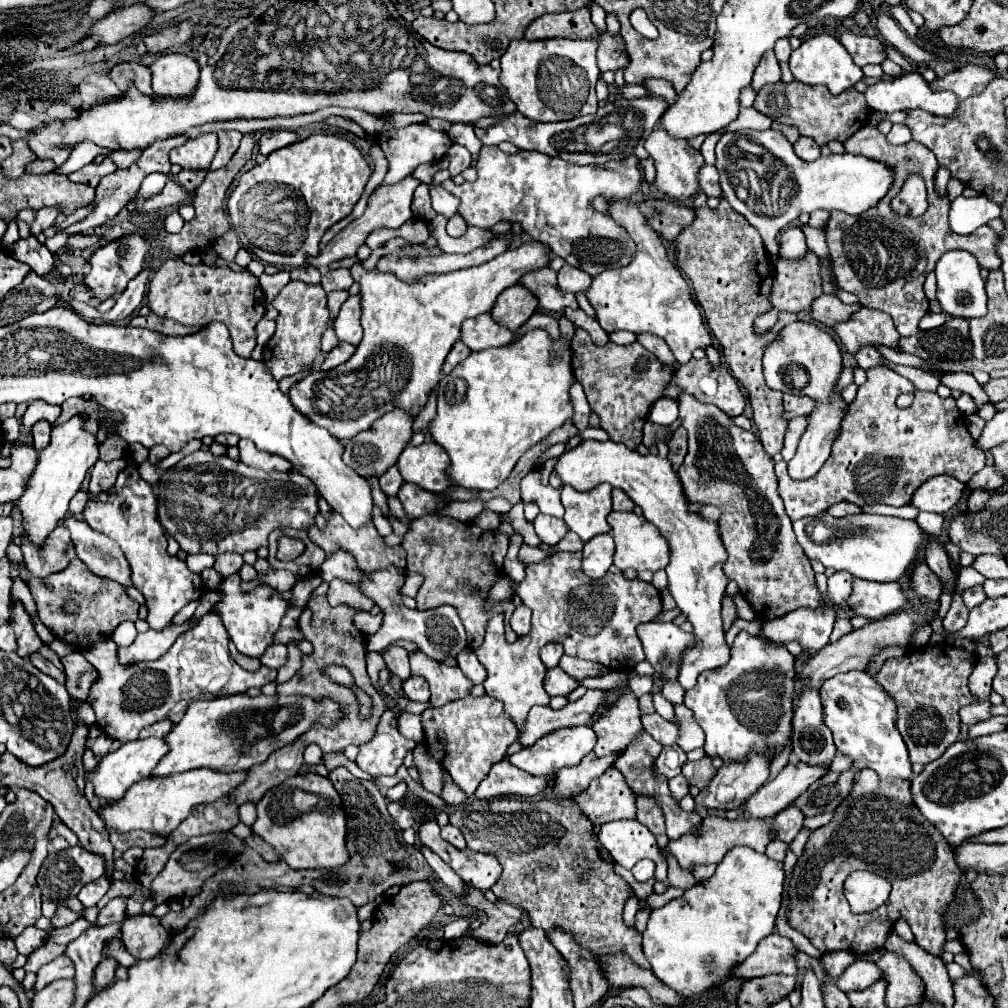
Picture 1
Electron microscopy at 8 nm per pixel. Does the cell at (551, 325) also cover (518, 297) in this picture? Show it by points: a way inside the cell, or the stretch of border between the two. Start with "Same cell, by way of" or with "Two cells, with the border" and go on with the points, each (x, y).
Two cells, with the border (514, 333), (538, 311)

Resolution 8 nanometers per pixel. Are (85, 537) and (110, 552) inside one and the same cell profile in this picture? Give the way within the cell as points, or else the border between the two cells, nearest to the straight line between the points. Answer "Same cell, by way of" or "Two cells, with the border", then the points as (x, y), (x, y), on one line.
Same cell, by way of (98, 540)

